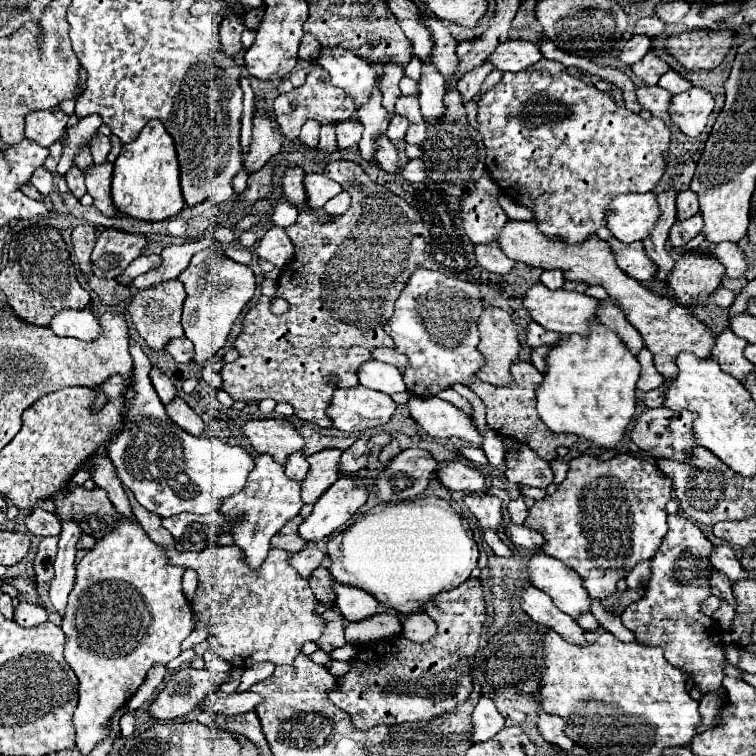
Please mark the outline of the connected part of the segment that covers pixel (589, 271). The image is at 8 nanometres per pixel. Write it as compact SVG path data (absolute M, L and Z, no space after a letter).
M508 221L498 235L498 243L502 251L514 261L540 269L560 269L564 271L564 277L568 281L604 287L610 299L616 301L616 305L620 305L620 309L626 313L630 325L634 325L640 331L644 345L646 349L652 351L656 369L664 375L664 379L672 379L672 375L676 375L676 355L684 351L694 353L700 359L708 359L708 357L712 359L712 347L716 343L716 335L712 333L710 325L694 317L688 307L676 303L672 297L658 295L650 291L644 283L632 279L630 275L624 275L624 271L616 267L616 255L608 245L608 241L602 241L596 235L592 235L582 245L566 245L544 237L534 221Z

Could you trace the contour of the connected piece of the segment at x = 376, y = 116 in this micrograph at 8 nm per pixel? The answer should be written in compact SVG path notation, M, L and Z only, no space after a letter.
M378 85L374 89L372 97L368 99L368 103L358 109L356 117L364 125L364 135L362 135L360 143L358 143L360 155L368 163L372 163L372 155L376 153L376 149L374 149L376 147L376 139L380 135L384 135L384 131L388 129L388 123L390 123L390 117L384 113L384 107L380 103L380 89L378 89Z

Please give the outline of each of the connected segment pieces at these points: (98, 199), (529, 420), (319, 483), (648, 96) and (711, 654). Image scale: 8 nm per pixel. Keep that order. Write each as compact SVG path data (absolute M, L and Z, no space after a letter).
M106 161L102 165L94 165L86 171L86 189L94 197L94 207L102 211L102 215L118 219L120 211L112 207L112 163Z
M514 363L512 365L512 375L514 381L506 387L494 387L490 383L484 383L480 379L472 379L470 389L486 403L488 409L488 425L498 431L504 437L510 437L514 441L520 441L528 445L540 459L552 461L558 457L556 449L562 447L572 447L576 443L576 435L556 435L548 431L548 427L542 423L542 419L536 413L536 389L542 383L542 373L532 365L532 363Z
M322 449L318 453L308 455L310 471L302 481L302 501L316 503L318 497L336 481L340 475L340 455L342 449Z
M640 85L636 93L638 93L638 101L640 101L642 109L648 109L654 117L660 117L660 119L664 119L666 123L670 123L668 103L672 101L672 95L670 95L666 89Z
M668 515L668 533L652 557L652 579L648 591L640 601L630 603L620 615L624 627L636 635L640 645L662 647L668 663L686 671L702 693L720 689L724 665L728 663L720 625L700 611L702 601L710 595L712 551L712 541L706 539L692 519Z

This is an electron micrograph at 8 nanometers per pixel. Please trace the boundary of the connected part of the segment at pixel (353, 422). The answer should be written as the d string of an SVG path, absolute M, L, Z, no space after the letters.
M366 387L336 389L328 417L340 431L356 433L386 423L396 411L396 403L390 395L376 393Z

